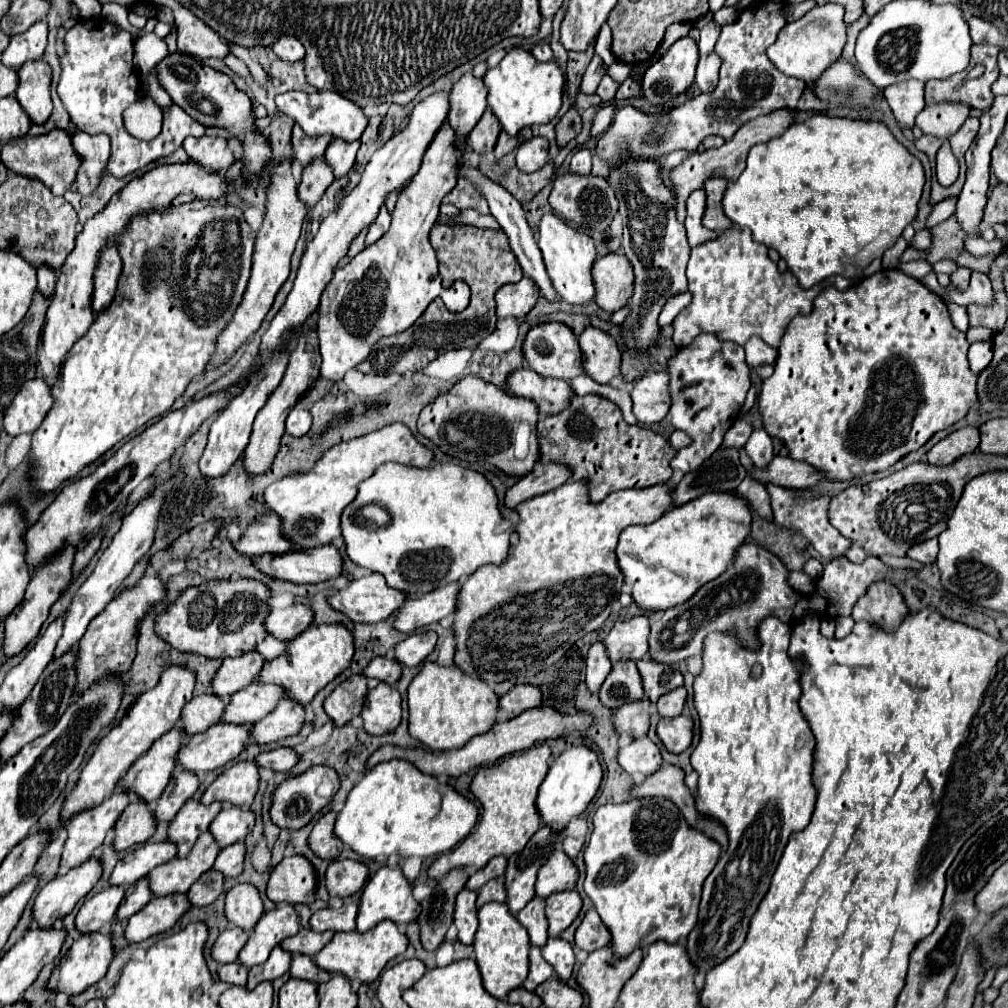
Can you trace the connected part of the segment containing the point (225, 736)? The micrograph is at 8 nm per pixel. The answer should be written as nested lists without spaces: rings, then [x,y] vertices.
[[[216,723],[208,731],[186,739],[178,763],[194,773],[212,771],[234,761],[250,743],[252,725]]]

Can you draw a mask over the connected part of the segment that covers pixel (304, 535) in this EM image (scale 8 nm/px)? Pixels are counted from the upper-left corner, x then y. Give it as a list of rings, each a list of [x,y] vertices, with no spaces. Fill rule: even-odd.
[[[394,423],[368,435],[334,445],[308,473],[290,475],[272,483],[264,491],[266,505],[282,517],[284,535],[288,535],[296,543],[296,547],[304,549],[310,545],[326,545],[340,537],[340,515],[344,507],[350,505],[356,497],[358,485],[386,461],[404,463],[412,467],[430,467],[434,463],[434,451],[418,443],[418,439],[406,425]]]

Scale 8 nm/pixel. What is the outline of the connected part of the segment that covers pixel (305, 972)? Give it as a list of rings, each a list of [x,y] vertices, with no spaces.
[[[296,953],[296,955],[292,957],[290,975],[292,975],[292,977],[298,977],[298,979],[312,981],[312,983],[322,983],[322,981],[328,981],[328,979],[332,977],[332,973],[322,971],[322,969],[314,963],[312,957],[300,955],[300,953]]]

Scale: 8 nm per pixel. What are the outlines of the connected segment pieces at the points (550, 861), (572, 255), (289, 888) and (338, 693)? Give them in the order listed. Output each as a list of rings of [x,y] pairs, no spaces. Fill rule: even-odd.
[[[554,851],[538,871],[536,895],[548,897],[556,891],[574,889],[576,881],[578,881],[578,869],[572,863],[572,859],[564,851]]]
[[[548,213],[540,221],[540,235],[538,235],[538,247],[544,255],[544,265],[550,275],[550,281],[554,289],[558,291],[560,299],[570,305],[586,305],[592,301],[594,289],[592,289],[592,263],[596,261],[596,247],[590,235],[572,229],[566,221],[560,217]]]
[[[302,855],[284,857],[270,873],[266,895],[274,903],[312,903],[316,899],[314,865]]]
[[[354,675],[350,679],[346,679],[344,683],[340,683],[324,701],[324,709],[328,713],[328,717],[338,725],[346,725],[348,721],[352,721],[352,717],[362,713],[364,701],[368,695],[368,687],[366,687],[366,677],[362,675]]]

